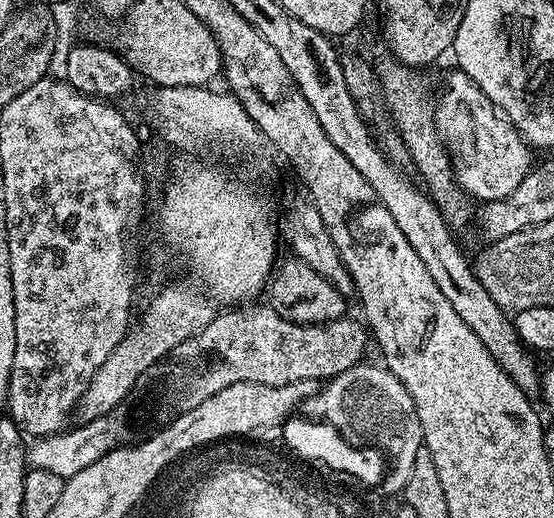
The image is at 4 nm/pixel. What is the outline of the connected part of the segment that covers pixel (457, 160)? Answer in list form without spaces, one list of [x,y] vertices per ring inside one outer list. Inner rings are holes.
[[[459,70],[452,72],[440,96],[437,95],[434,123],[447,150],[453,177],[473,199],[485,203],[504,199],[530,173],[534,164],[533,151],[470,77]]]

